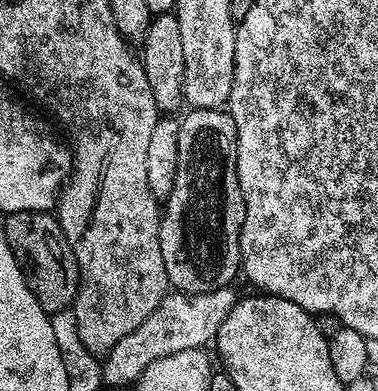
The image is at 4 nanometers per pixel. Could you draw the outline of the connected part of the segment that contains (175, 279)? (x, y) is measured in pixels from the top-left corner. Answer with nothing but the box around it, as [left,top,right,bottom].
[159,108,241,296]

